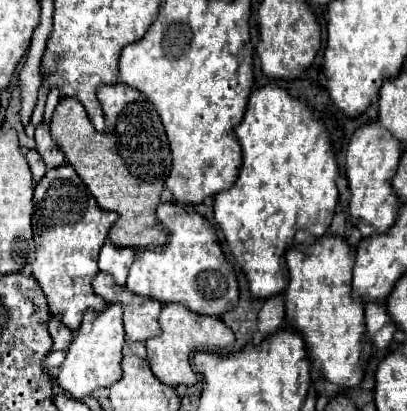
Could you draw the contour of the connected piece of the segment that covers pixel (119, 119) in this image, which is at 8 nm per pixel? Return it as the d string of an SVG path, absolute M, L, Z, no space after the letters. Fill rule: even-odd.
M102 85L100 103L106 113L104 133L94 129L86 109L76 99L60 99L50 121L52 135L64 151L66 161L76 169L96 197L98 205L120 215L108 235L110 241L118 247L156 249L166 243L166 231L156 219L156 207L160 203L164 181L172 169L164 125L156 107L130 85Z

